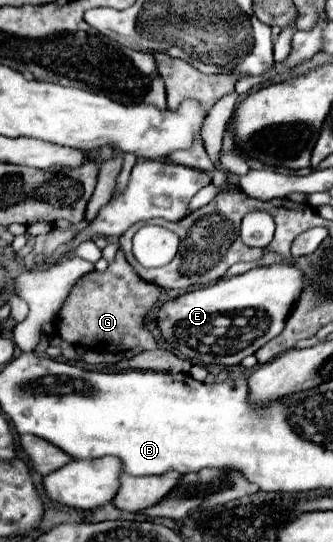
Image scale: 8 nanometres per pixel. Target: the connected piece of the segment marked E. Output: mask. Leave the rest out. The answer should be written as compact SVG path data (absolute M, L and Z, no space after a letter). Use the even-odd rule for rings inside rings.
M288 263L260 267L166 301L158 311L156 327L178 357L196 359L196 363L202 365L230 367L238 365L244 357L254 355L284 329L284 321L300 291L302 271L296 267ZM220 317L228 317L228 329L220 327Z

